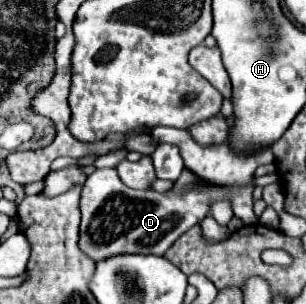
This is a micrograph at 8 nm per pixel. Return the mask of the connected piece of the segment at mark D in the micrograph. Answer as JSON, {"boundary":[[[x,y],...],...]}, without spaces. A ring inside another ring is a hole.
{"boundary":[[[114,168],[94,170],[88,176],[80,198],[80,248],[92,260],[102,260],[120,252],[154,252],[156,256],[164,256],[164,252],[174,244],[180,234],[200,224],[210,214],[210,206],[218,200],[228,200],[234,216],[240,218],[244,224],[256,224],[258,218],[253,211],[252,190],[252,184],[218,186],[204,182],[188,168],[182,170],[180,178],[168,192],[130,190],[122,184]]]}

